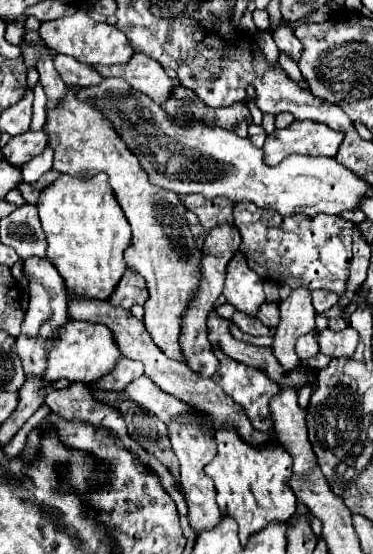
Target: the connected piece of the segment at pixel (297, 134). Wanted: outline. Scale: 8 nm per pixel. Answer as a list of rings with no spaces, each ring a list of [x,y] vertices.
[[[294,120],[284,130],[274,130],[264,142],[264,164],[276,166],[290,154],[336,156],[344,134],[312,120]]]

